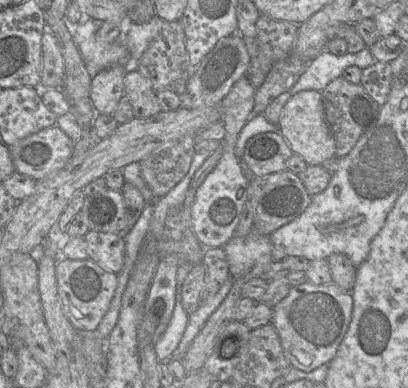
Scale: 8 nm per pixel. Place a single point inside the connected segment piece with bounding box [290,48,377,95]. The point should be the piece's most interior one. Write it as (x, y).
(326, 67)

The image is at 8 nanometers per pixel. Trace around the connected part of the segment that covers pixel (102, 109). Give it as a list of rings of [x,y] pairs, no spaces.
[[[116,65],[100,71],[91,80],[91,100],[97,114],[113,115],[124,95],[124,76],[127,69]]]

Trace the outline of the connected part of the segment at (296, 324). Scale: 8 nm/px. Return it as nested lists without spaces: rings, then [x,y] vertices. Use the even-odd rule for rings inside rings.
[[[309,281],[291,287],[288,295],[273,308],[271,324],[276,329],[285,356],[292,367],[312,371],[329,364],[348,331],[353,313],[352,293],[336,284],[315,285]]]

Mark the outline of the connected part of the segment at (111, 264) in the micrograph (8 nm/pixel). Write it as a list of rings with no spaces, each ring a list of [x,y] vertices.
[[[89,230],[84,239],[88,259],[116,275],[122,270],[125,254],[123,234]]]

